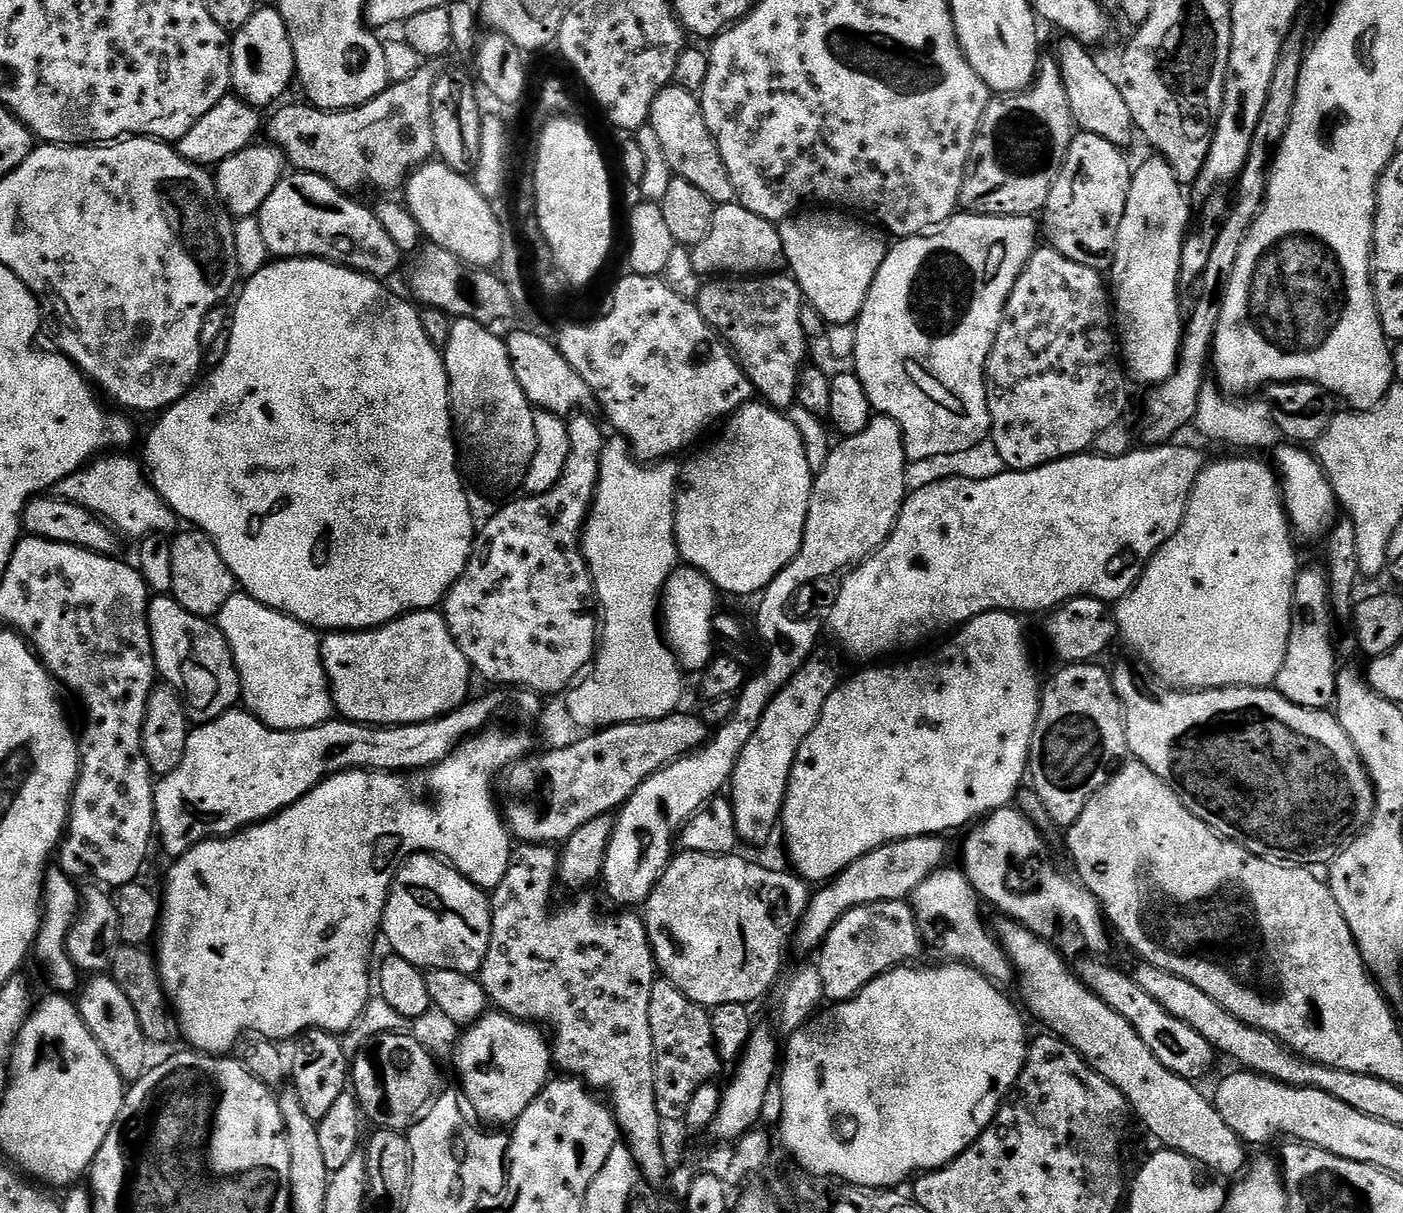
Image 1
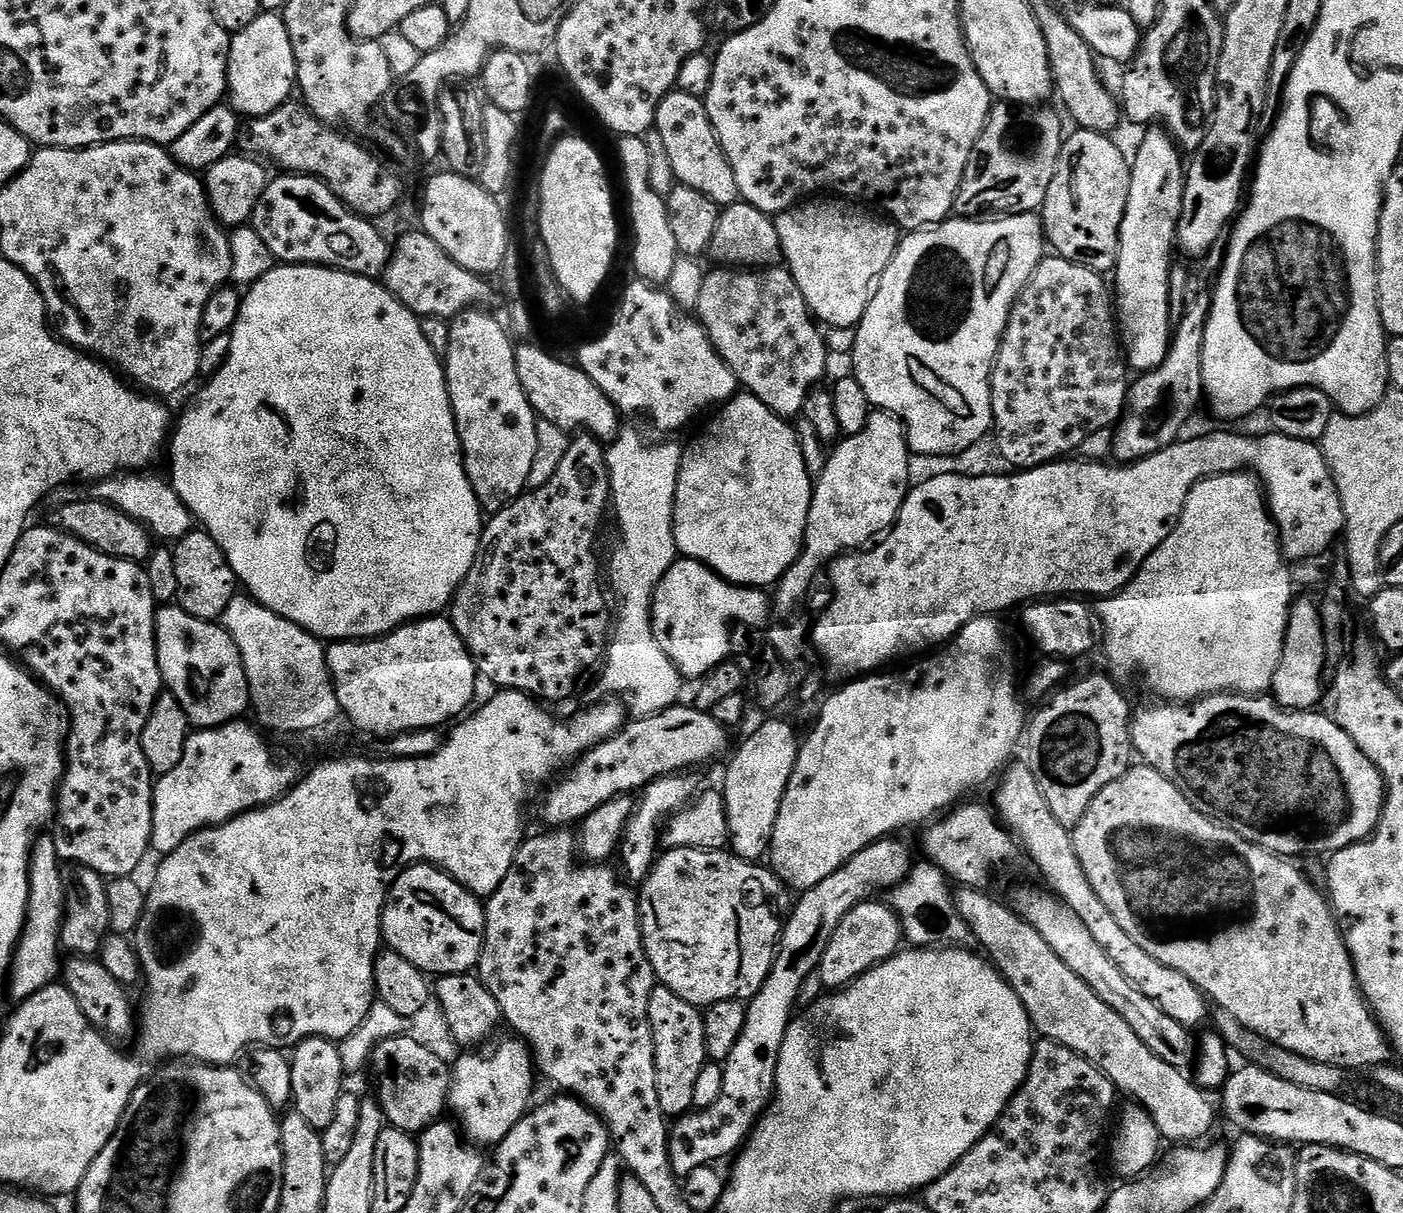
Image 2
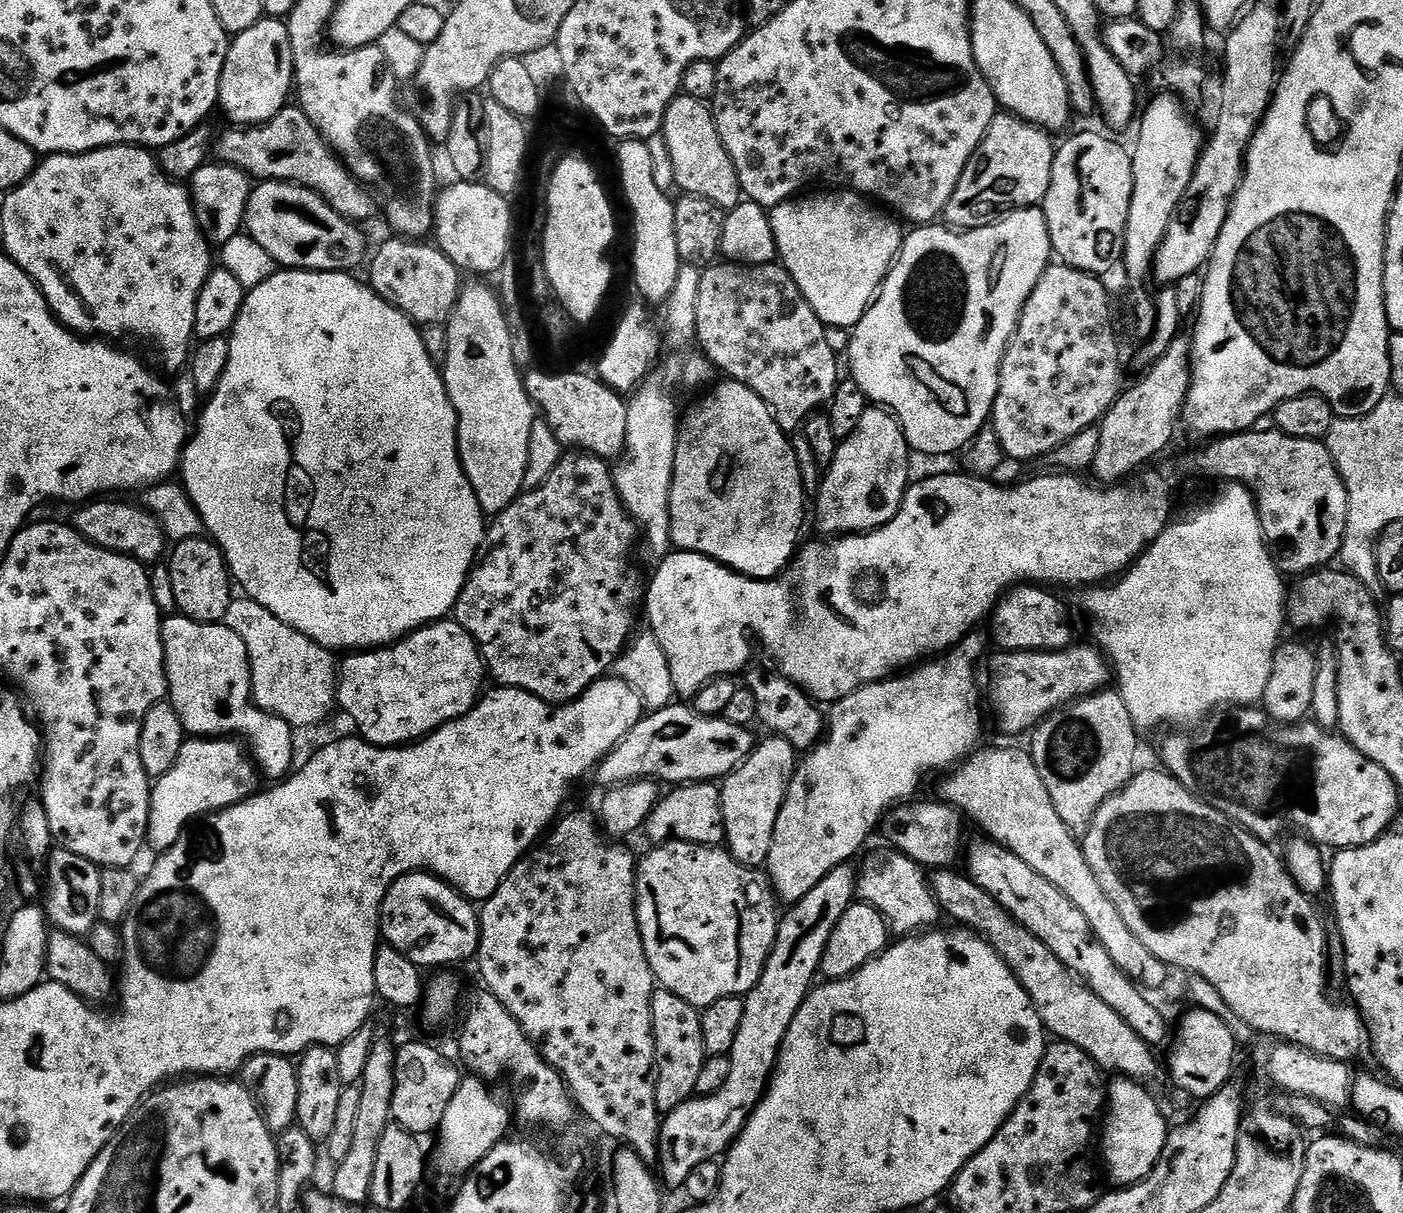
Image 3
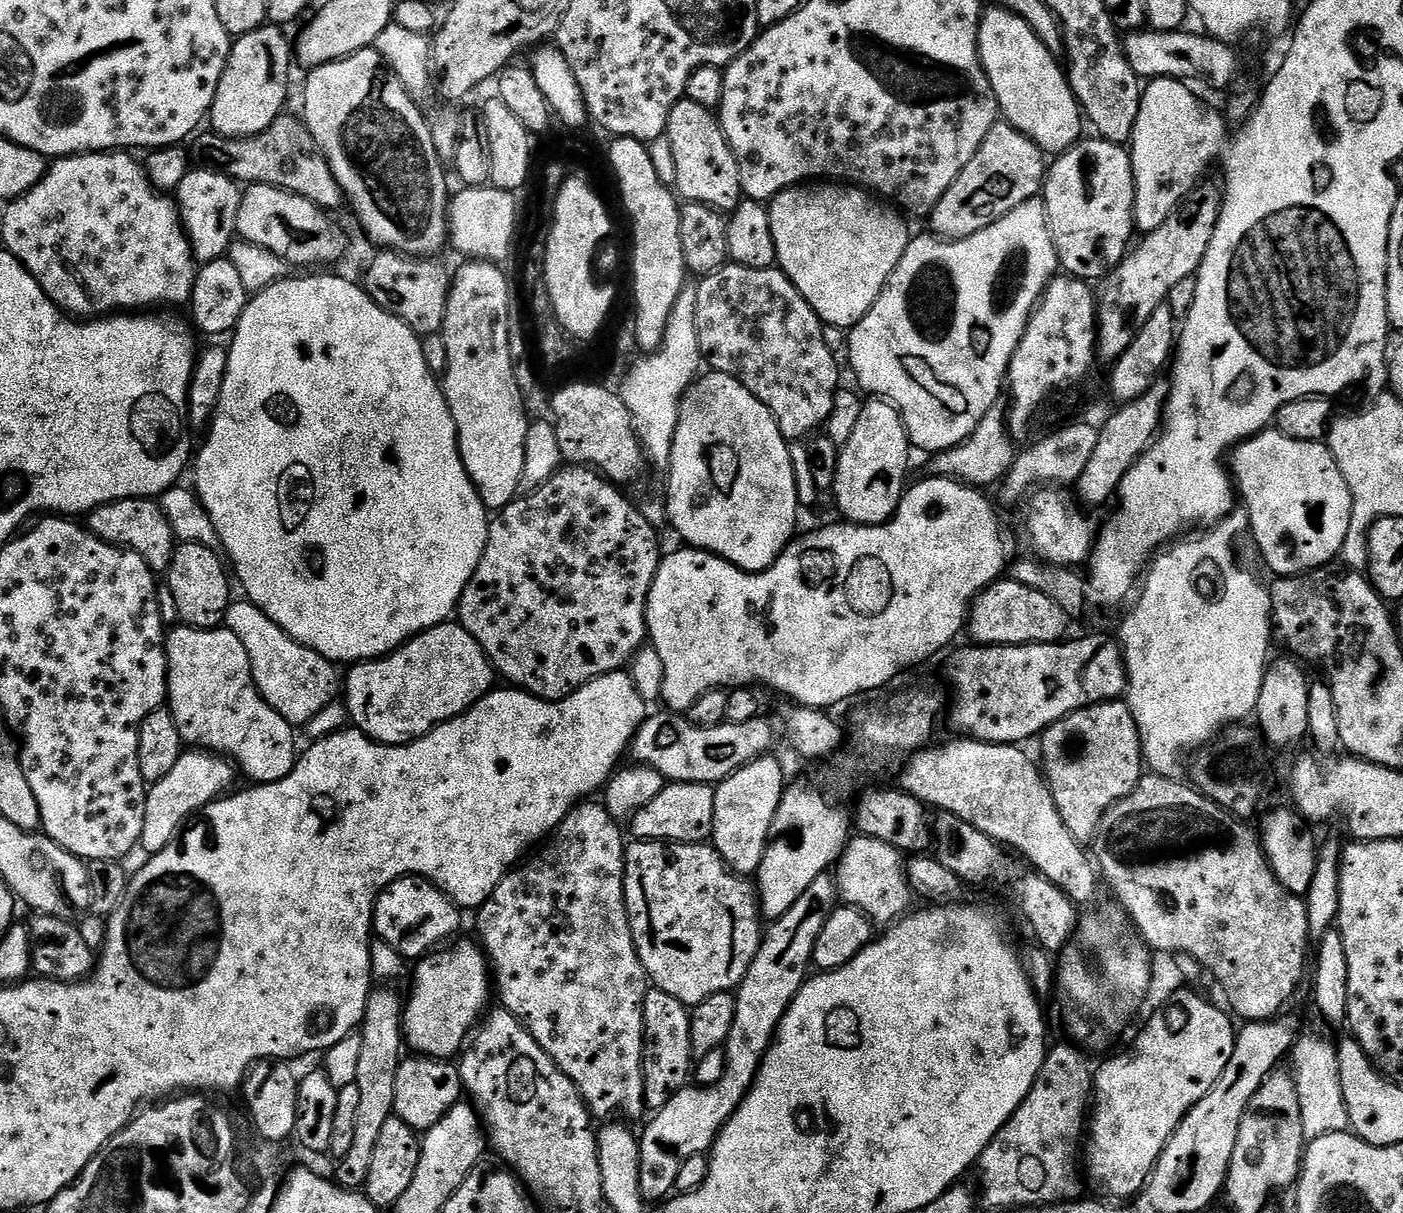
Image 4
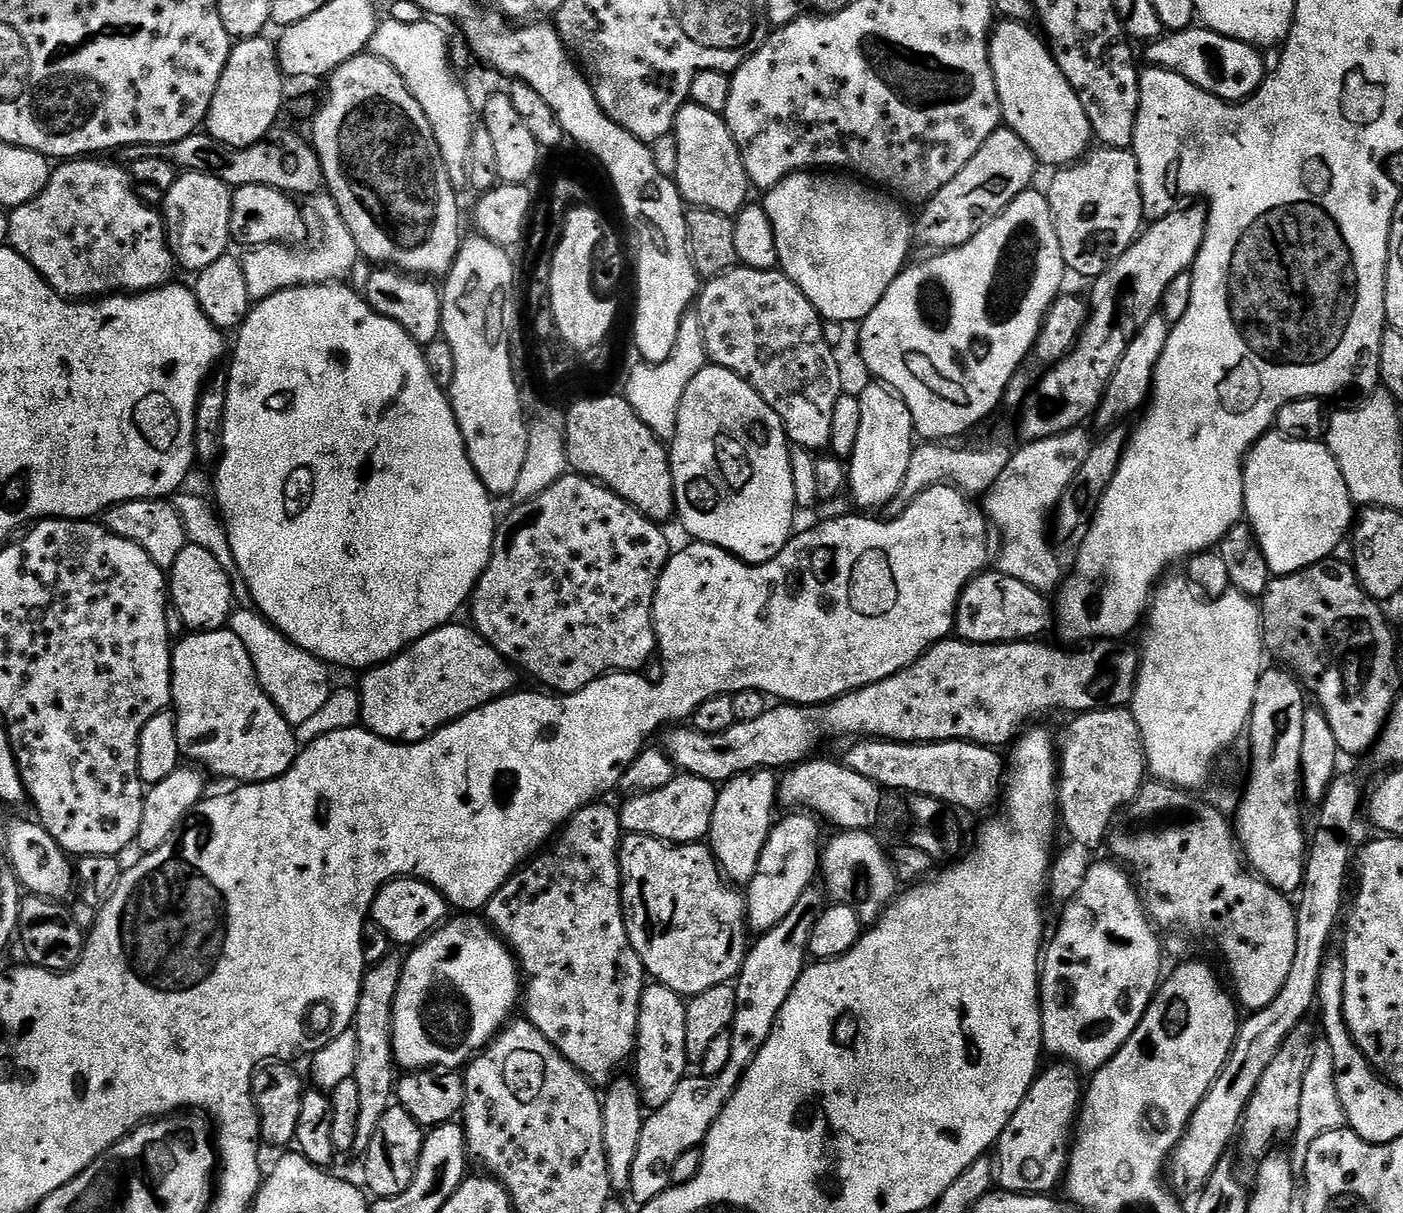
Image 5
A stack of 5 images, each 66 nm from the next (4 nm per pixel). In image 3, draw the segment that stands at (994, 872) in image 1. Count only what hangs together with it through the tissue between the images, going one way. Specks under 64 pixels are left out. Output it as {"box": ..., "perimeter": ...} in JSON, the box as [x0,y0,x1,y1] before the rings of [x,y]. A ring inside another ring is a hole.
{"box":[878,802,964,870],"perimeter":[[[905,802],[897,804],[890,811],[885,812],[884,819],[878,828],[889,840],[891,847],[902,853],[906,858],[918,862],[925,870],[939,870],[952,868],[955,860],[962,856],[960,839],[964,836],[964,828],[960,825],[961,813],[951,804],[935,802],[936,804],[916,804]]]}

